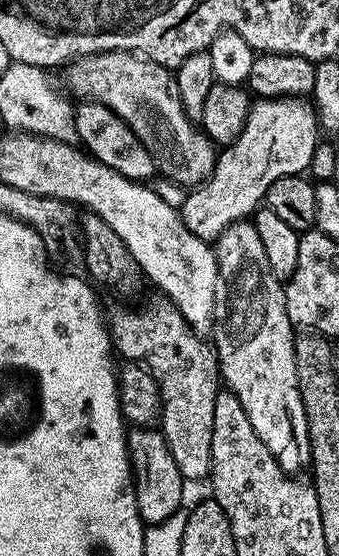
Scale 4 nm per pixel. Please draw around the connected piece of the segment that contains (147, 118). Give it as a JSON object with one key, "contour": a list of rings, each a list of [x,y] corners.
{"contour":[[[102,51],[99,55],[82,55],[81,58],[72,60],[64,71],[65,83],[78,95],[78,100],[102,103],[121,117],[135,133],[135,137],[139,137],[139,141],[153,154],[156,170],[164,178],[182,185],[200,185],[213,174],[219,163],[218,148],[184,111],[177,77],[170,68],[133,51]]]}

